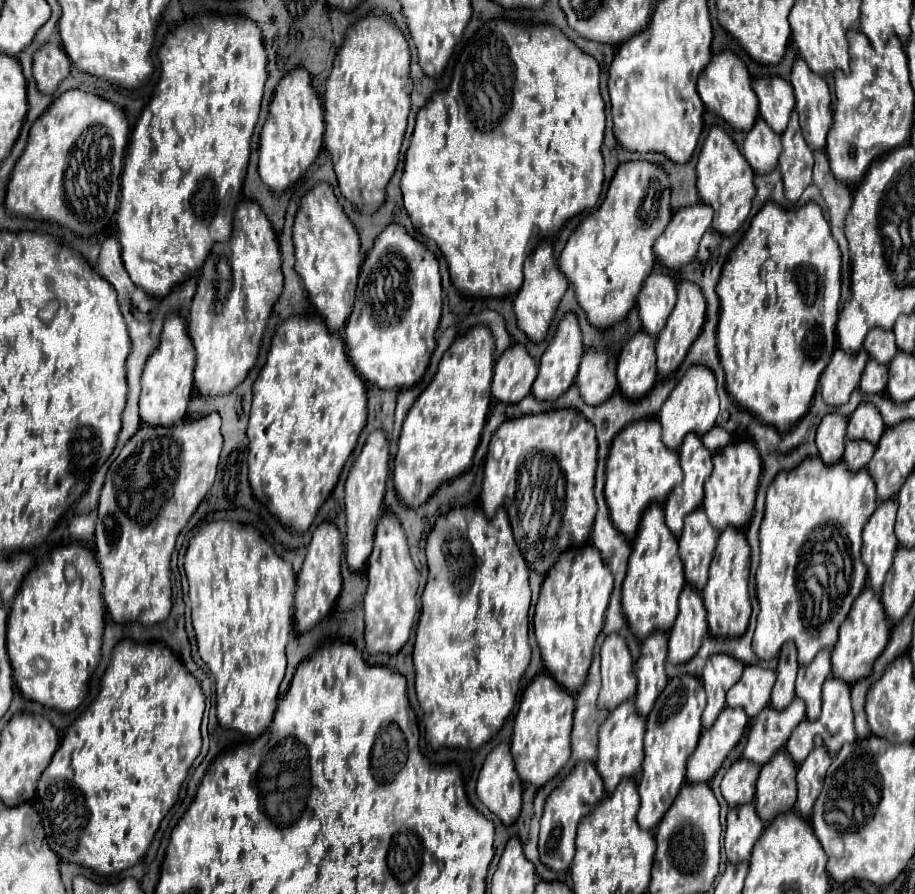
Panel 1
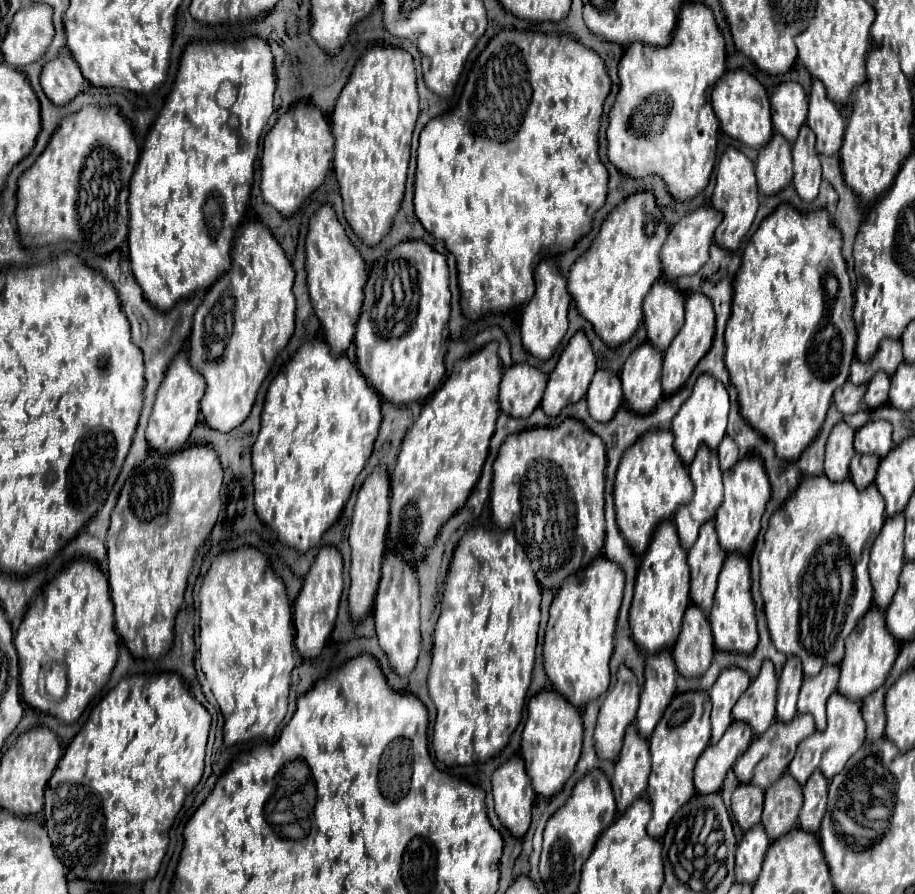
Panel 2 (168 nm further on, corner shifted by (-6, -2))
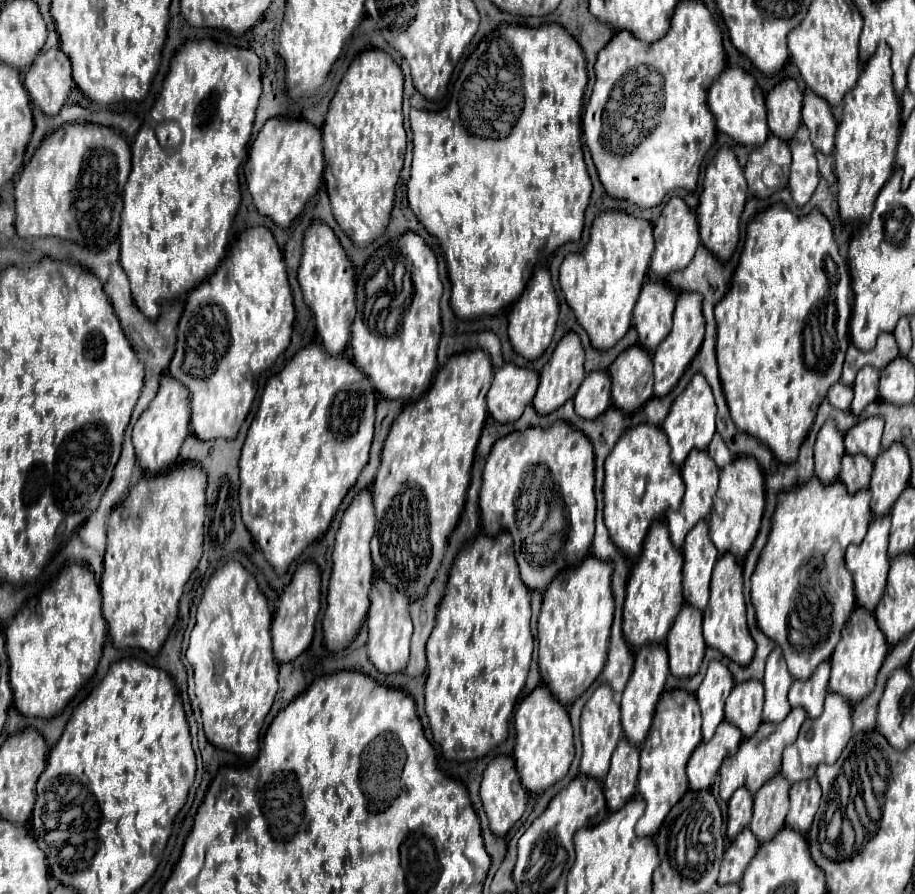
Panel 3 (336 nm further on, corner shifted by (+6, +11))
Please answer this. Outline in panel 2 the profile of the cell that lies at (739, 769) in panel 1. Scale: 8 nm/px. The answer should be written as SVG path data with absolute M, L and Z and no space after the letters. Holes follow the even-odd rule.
M739 784L733 794L733 816L743 832L761 822L763 812L763 790L753 784Z

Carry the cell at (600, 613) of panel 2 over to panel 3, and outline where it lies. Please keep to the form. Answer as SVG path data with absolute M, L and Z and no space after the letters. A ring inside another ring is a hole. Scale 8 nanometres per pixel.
M589 555L577 567L561 571L543 593L543 607L537 621L539 671L543 683L563 705L571 705L599 677L605 665L615 611L611 579L613 565Z

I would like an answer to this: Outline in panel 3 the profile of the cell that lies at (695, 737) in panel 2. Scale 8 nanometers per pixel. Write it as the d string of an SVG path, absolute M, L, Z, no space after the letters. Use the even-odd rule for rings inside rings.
M685 689L665 691L657 703L653 723L645 743L641 745L641 771L639 771L639 793L647 803L645 815L637 823L637 835L651 837L661 827L669 809L687 791L685 765L693 749L701 743L701 709L697 697Z

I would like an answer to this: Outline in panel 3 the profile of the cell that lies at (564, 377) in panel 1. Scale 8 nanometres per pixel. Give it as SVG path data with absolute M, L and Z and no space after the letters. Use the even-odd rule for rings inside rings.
M569 331L557 343L551 359L541 369L539 389L533 399L537 413L549 413L571 399L585 379L583 373L583 345L577 333Z

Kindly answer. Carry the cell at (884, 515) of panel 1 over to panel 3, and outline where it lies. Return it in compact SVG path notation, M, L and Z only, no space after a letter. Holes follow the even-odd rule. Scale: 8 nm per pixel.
M889 515L883 517L875 517L869 525L869 531L863 539L861 545L851 545L847 547L847 569L853 573L855 579L855 595L857 595L857 605L863 605L869 613L875 611L881 595L885 593L885 583L887 583L887 571L889 571L889 555L887 555L887 547L889 547L889 527L891 527L891 519Z

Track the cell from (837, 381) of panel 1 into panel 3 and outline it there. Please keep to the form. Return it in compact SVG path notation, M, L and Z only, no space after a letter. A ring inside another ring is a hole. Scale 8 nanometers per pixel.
M835 383L829 393L827 393L827 399L833 407L837 409L843 409L843 411L849 411L851 407L851 401L853 401L853 389L843 385L843 383Z

